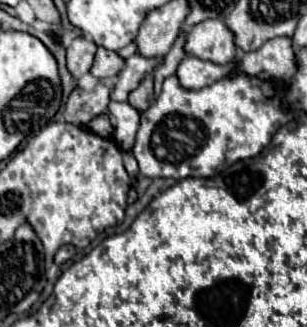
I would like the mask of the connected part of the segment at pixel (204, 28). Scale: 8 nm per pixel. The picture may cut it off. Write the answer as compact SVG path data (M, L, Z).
M206 20L186 32L184 52L224 66L236 56L238 50L234 46L232 32L224 26L222 20Z

